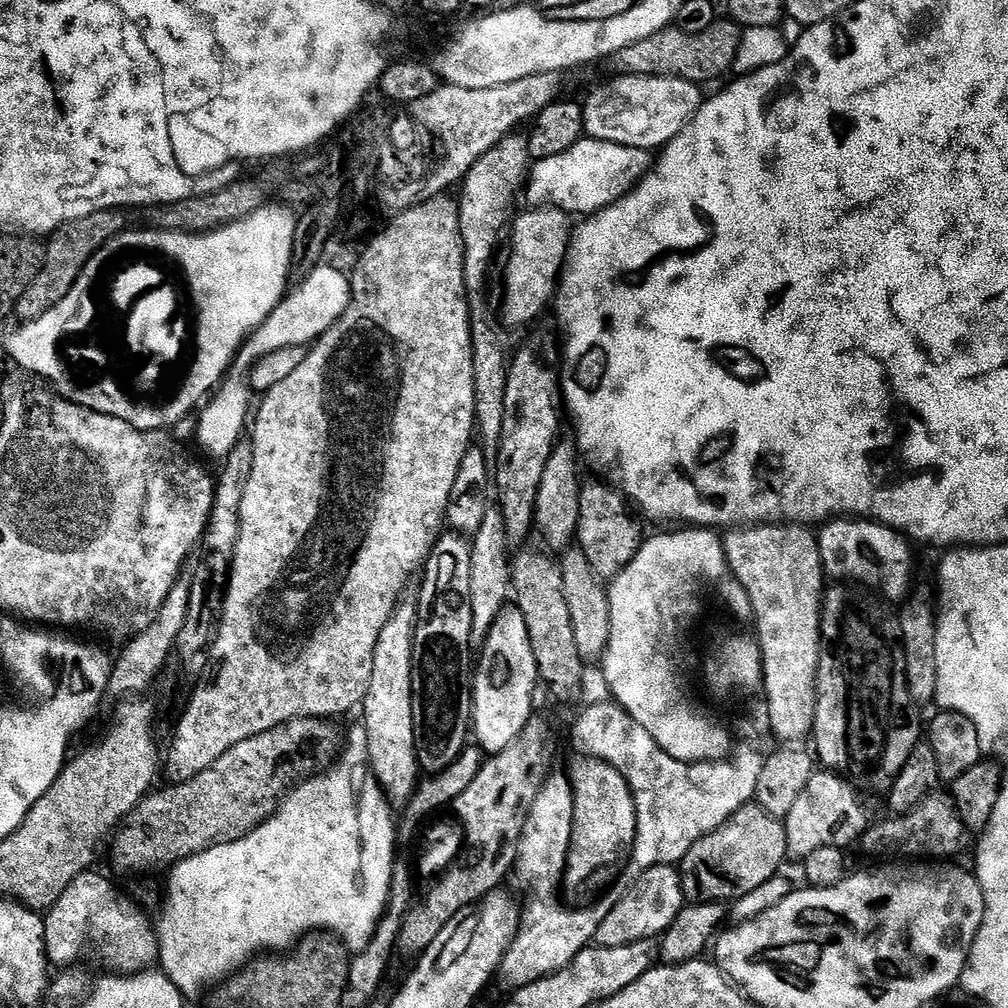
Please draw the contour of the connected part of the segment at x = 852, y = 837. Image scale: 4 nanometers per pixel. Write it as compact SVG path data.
M827 770L813 773L790 814L784 818L789 857L805 860L820 850L845 850L855 841L857 843L868 831L870 819L856 792L857 787L837 773Z

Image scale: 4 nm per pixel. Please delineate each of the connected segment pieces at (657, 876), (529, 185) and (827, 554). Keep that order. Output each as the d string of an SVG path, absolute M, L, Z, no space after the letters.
M658 865L646 870L623 893L620 901L606 914L605 921L598 926L595 943L601 948L626 946L639 940L660 938L679 918L686 907L681 873L673 865Z
M584 138L562 154L536 160L526 181L526 193L533 209L550 207L569 214L595 214L627 196L653 168L654 156L649 149Z
M836 518L819 529L818 539L825 577L837 576L840 580L865 584L866 587L881 592L888 600L900 600L908 591L907 596L913 591L913 545L906 542L903 535L863 518Z

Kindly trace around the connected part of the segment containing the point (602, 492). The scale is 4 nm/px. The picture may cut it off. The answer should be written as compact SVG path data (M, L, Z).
M585 483L580 489L578 545L582 548L581 555L591 562L593 571L606 580L615 579L617 573L633 561L644 541L642 528L628 509L629 501L625 493L620 492L615 492L608 484Z

